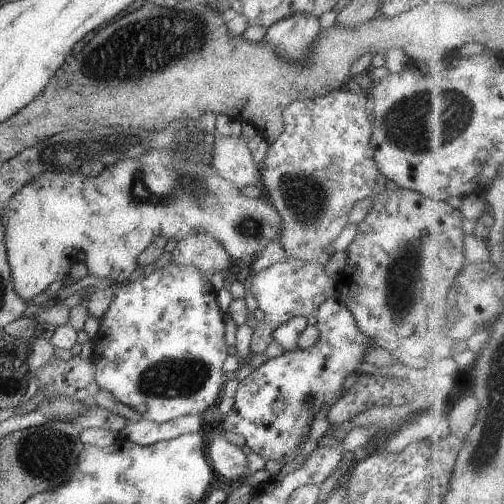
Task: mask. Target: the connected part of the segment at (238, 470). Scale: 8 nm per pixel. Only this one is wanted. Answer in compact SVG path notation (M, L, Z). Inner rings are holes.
M217 435L212 440L207 456L215 476L220 474L238 483L249 474L246 454L239 446L229 443L225 437Z

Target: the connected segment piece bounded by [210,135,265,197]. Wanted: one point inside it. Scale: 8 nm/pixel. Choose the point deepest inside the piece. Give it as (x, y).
(231, 156)

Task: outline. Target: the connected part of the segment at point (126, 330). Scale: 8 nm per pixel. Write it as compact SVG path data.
M170 263L162 270L154 270L149 276L144 274L135 282L127 284L120 283L122 287L117 290L115 297L110 303L108 310L103 314L99 329L92 338L92 362L95 365L95 379L100 389L111 392L117 400L126 404L130 408L139 412L142 418L154 421L155 423L165 423L184 415L200 415L208 406L212 406L222 390L222 382L227 379L223 372L223 362L228 354L228 346L224 338L225 321L223 313L219 310L216 302L217 291L213 287L211 280L208 280L195 266L176 265Z

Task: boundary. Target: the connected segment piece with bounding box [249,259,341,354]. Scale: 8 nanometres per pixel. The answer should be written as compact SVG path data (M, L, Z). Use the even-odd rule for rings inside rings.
M300 260L278 261L276 264L262 269L250 277L250 293L258 299L259 308L257 315L262 324L254 328L251 338L251 354L261 353L275 340L274 329L293 316L305 316L314 312L327 298L337 294L340 279L334 279L326 275L324 268L318 264L307 264Z

